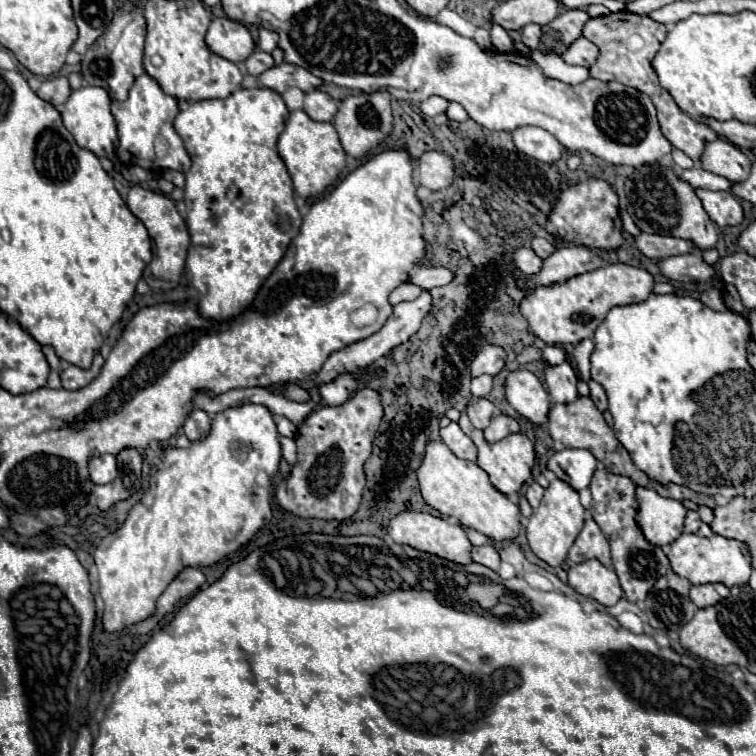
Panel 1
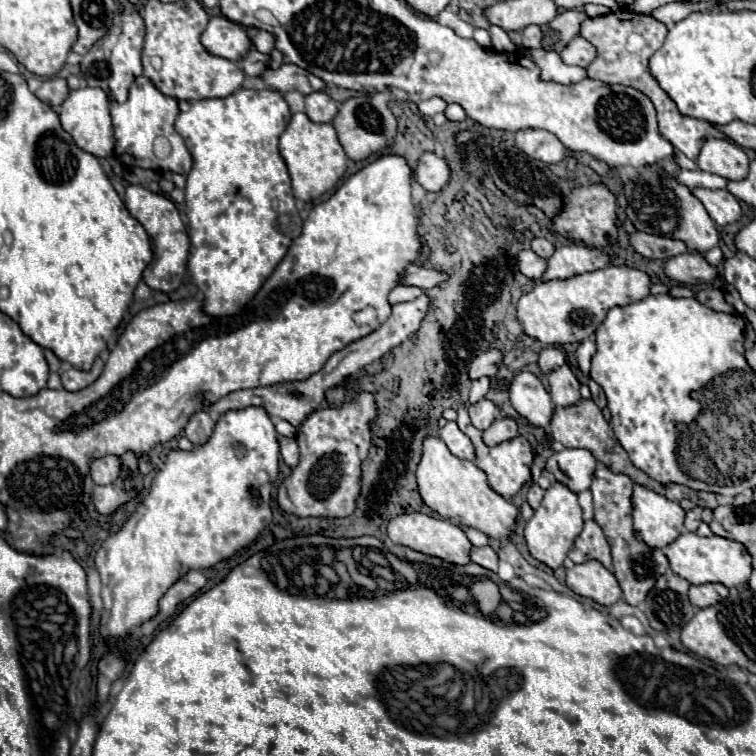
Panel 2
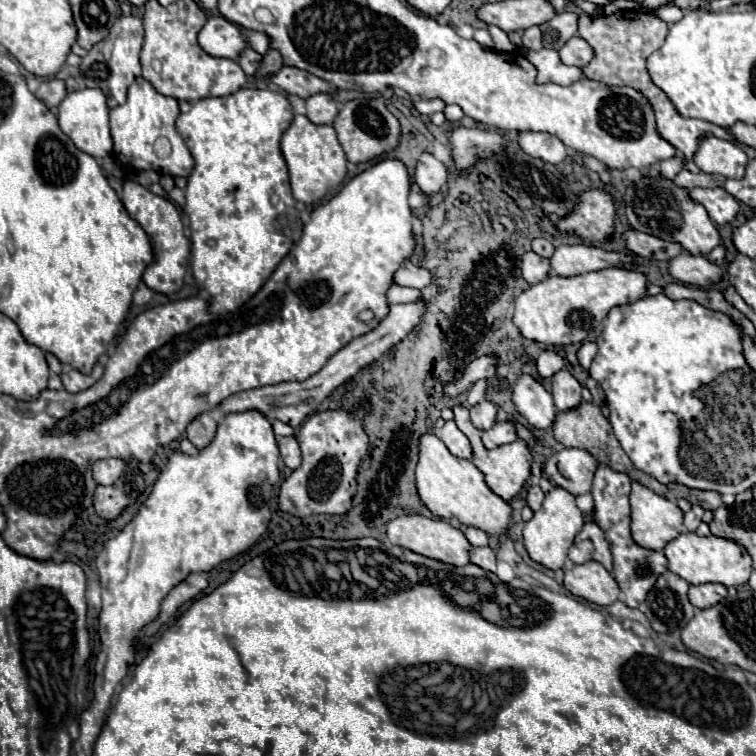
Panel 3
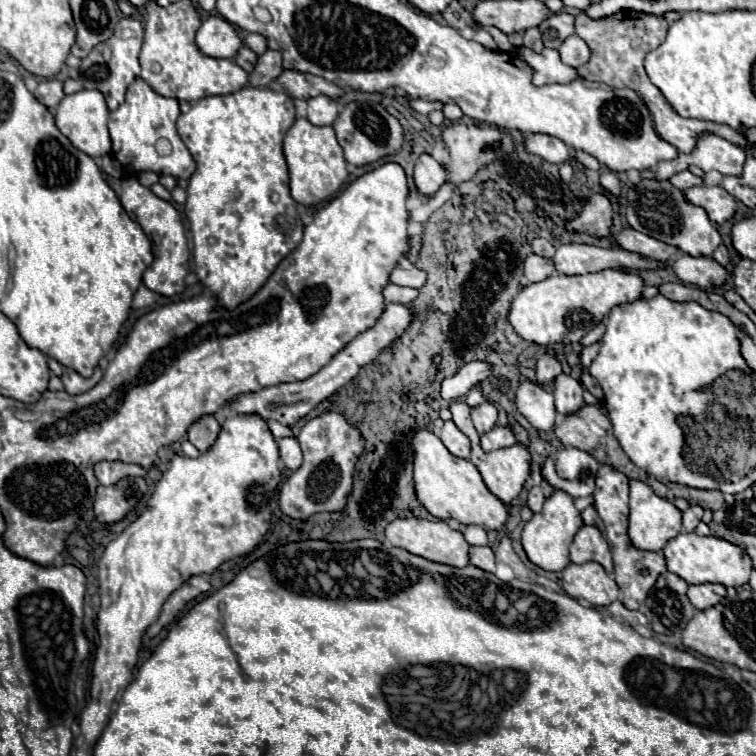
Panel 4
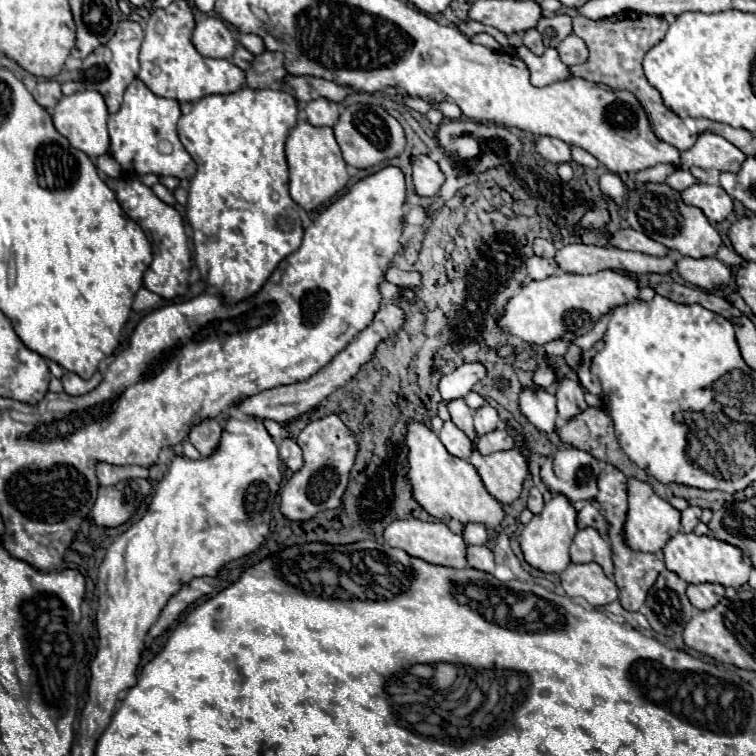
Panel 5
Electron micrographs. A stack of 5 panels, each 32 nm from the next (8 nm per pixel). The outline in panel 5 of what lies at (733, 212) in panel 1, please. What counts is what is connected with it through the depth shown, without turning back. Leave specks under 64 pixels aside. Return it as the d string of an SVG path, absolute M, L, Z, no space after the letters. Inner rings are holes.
M692 184L682 190L682 200L704 212L710 222L722 222L732 212L732 198L720 188L710 184Z

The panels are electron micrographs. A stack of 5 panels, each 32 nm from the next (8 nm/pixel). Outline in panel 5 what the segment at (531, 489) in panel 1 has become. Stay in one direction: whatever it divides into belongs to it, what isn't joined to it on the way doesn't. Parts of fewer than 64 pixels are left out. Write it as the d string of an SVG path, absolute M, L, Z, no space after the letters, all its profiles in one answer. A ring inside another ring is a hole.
M532 488L530 490L530 496L528 496L528 510L532 514L540 514L544 508L544 502L542 502L542 492L538 488Z

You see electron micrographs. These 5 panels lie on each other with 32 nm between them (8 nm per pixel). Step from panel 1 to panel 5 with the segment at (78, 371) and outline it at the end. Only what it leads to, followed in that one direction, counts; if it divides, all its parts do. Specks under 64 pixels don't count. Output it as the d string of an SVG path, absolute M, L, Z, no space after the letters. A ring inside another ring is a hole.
M64 372L64 376L62 376L64 390L66 390L66 394L70 394L70 396L88 394L88 392L92 392L100 382L102 382L100 372L96 372L90 380L82 380L82 378L80 378L78 374L74 374L74 372Z

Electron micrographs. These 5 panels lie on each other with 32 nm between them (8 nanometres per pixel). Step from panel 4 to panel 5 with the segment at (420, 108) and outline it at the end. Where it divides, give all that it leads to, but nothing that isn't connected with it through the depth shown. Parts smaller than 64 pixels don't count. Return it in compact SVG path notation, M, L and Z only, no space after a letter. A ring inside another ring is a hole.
M402 96L402 102L404 102L408 108L412 108L412 110L416 110L416 112L420 112L420 114L426 114L426 112L430 110L430 104L428 104L426 100L422 100L422 98Z

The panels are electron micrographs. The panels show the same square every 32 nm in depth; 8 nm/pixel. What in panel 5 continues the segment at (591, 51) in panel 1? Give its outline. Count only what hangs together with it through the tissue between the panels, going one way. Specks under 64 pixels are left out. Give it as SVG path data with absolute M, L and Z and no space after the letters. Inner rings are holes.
M576 34L566 36L556 50L558 50L562 62L568 64L568 66L572 66L572 64L582 64L582 62L588 58L588 48L586 48L584 40L578 38Z

